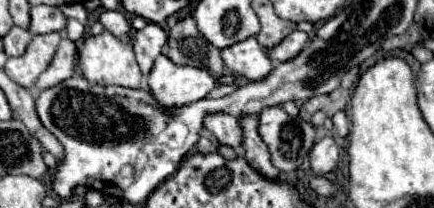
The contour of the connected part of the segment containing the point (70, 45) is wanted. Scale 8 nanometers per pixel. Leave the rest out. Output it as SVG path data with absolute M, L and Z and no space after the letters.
M62 38L52 64L40 76L40 80L38 80L36 86L44 90L44 88L52 88L52 86L64 82L66 78L72 76L74 66L76 66L76 42L68 40L68 38Z

